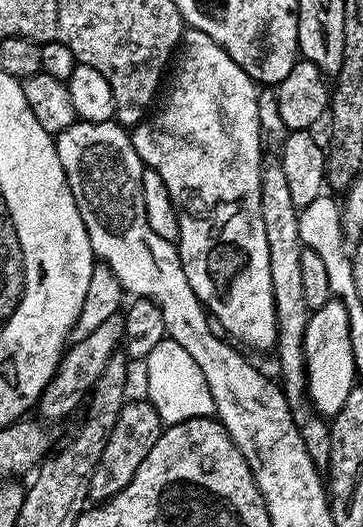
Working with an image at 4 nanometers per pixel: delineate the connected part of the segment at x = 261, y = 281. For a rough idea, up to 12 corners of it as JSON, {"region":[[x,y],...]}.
{"region":[[185,30],[131,128],[186,281],[237,344],[277,323],[258,85]]}

